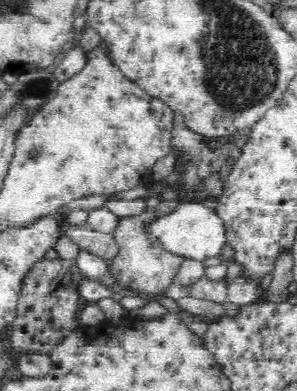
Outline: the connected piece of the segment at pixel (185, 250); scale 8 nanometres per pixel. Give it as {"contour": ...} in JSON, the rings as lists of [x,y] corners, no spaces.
{"contour":[[[182,203],[168,216],[152,221],[147,227],[148,232],[170,253],[194,261],[203,262],[208,257],[217,257],[225,243],[223,221],[216,215],[214,209],[204,206],[203,203]]]}

